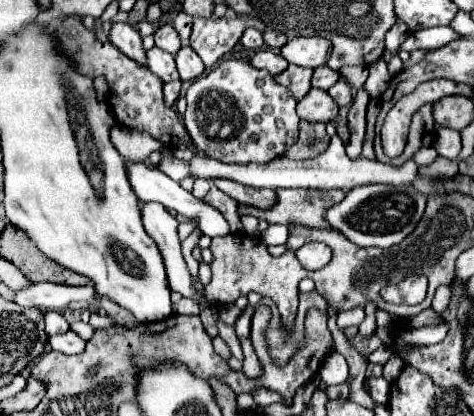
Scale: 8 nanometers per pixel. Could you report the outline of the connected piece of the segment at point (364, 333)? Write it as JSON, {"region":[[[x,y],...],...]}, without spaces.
{"region":[[[369,305],[369,307],[365,307],[366,317],[358,326],[358,333],[363,338],[368,338],[376,332],[377,325],[375,320],[375,311],[375,305]]]}

